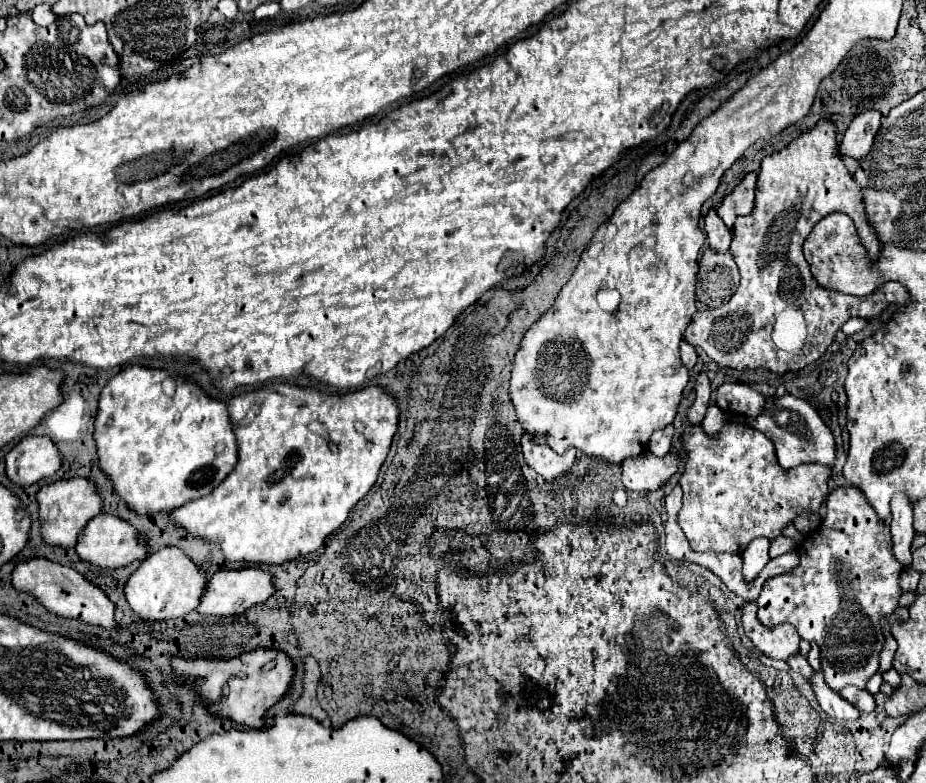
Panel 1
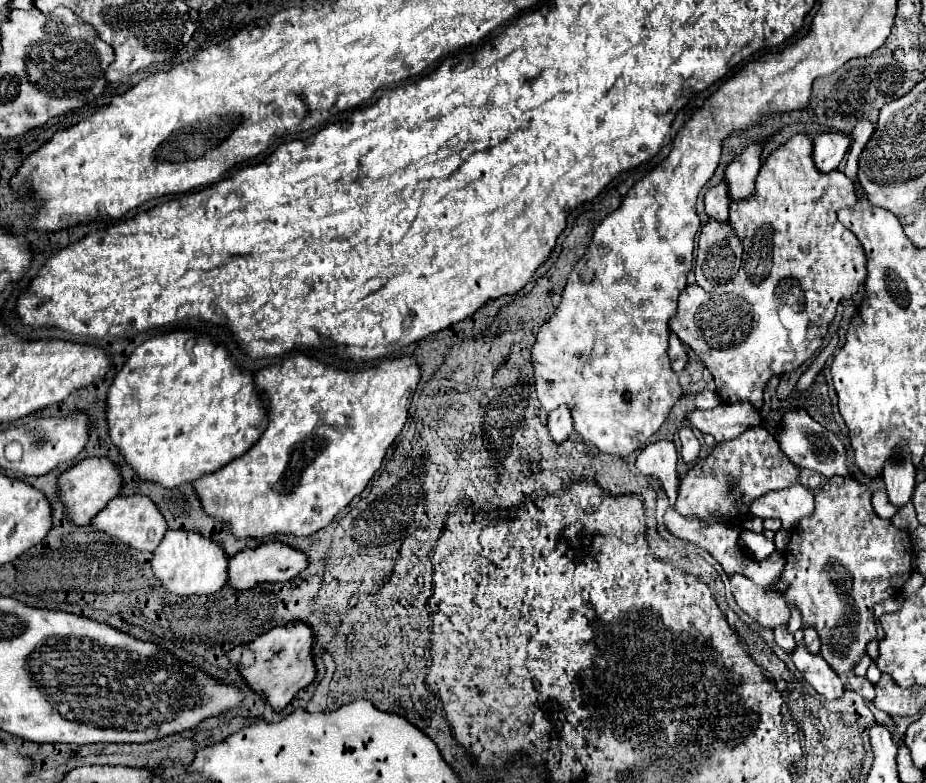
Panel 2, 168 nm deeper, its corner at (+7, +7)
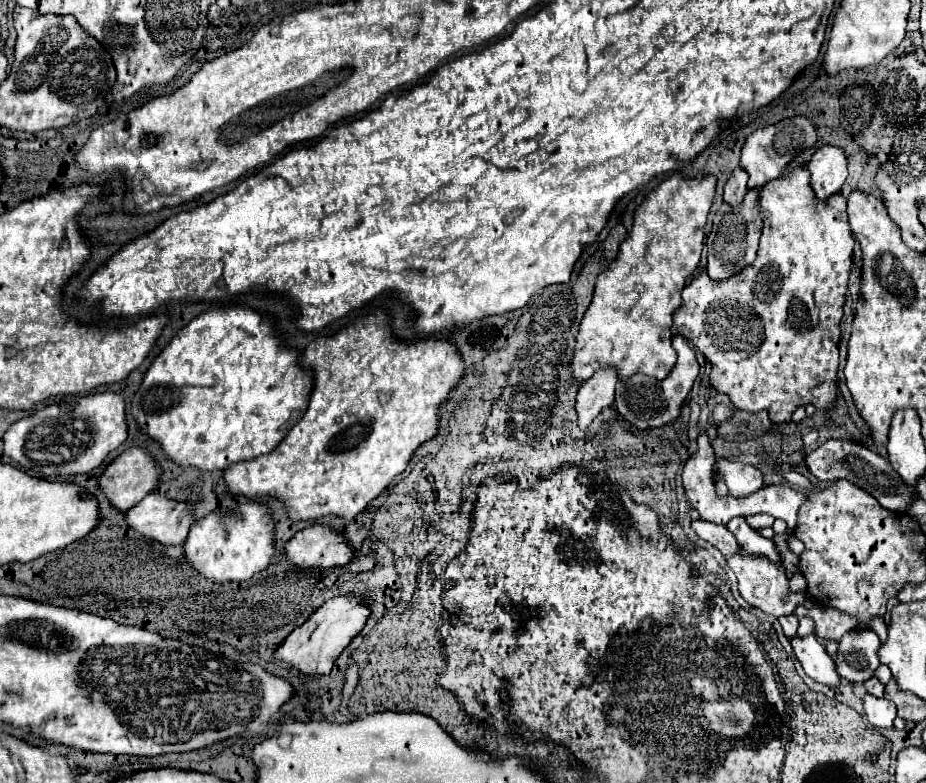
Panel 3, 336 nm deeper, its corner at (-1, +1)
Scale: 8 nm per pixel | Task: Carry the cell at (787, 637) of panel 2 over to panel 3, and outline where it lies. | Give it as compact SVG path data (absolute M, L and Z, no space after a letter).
M795 613L783 615L783 617L779 617L779 621L781 621L781 627L787 637L793 637L797 633L797 615Z

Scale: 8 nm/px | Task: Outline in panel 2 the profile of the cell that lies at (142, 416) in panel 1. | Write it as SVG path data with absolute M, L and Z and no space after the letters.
M171 331L171 333L163 333L157 335L149 341L145 341L143 345L139 345L129 359L125 361L125 365L121 367L121 371L117 371L109 393L107 393L107 427L109 427L109 437L111 443L119 449L119 453L125 457L127 465L133 467L133 471L139 475L139 479L143 481L151 481L151 483L159 483L163 487L177 487L183 483L191 483L195 479L201 479L205 475L211 475L215 471L219 471L221 467L225 467L227 463L231 463L233 459L237 459L239 455L243 455L257 439L259 435L265 431L267 425L267 417L265 417L265 407L259 401L255 387L253 387L253 377L245 371L241 371L239 367L233 365L227 349L219 343L213 343L209 339L209 335L195 335L191 331Z

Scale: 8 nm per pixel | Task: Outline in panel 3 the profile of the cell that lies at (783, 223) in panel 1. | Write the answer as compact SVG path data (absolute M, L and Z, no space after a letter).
M797 167L793 173L789 173L787 177L779 177L775 181L769 181L763 189L761 189L761 211L765 217L765 227L763 227L763 235L759 241L759 251L757 251L757 259L753 261L753 265L743 267L733 279L725 279L725 281L711 281L711 277L707 275L707 269L703 269L699 275L695 275L689 285L685 285L683 293L681 293L681 307L675 311L673 317L673 331L677 331L679 335L683 335L693 347L697 347L705 359L713 365L711 367L711 385L719 391L725 393L729 397L729 401L741 409L741 411L749 411L749 413L757 413L767 409L769 411L769 419L777 425L781 423L789 423L791 415L797 407L807 407L807 405L815 405L819 411L829 413L831 409L835 409L837 405L837 367L839 367L839 339L841 339L841 317L843 317L843 305L845 305L845 293L847 293L847 281L849 281L849 269L851 269L851 255L853 255L853 237L851 237L851 227L847 221L847 201L841 193L833 195L829 201L825 201L825 207L815 207L819 203L819 199L815 197L815 193L811 191L809 185L809 171L805 167Z

